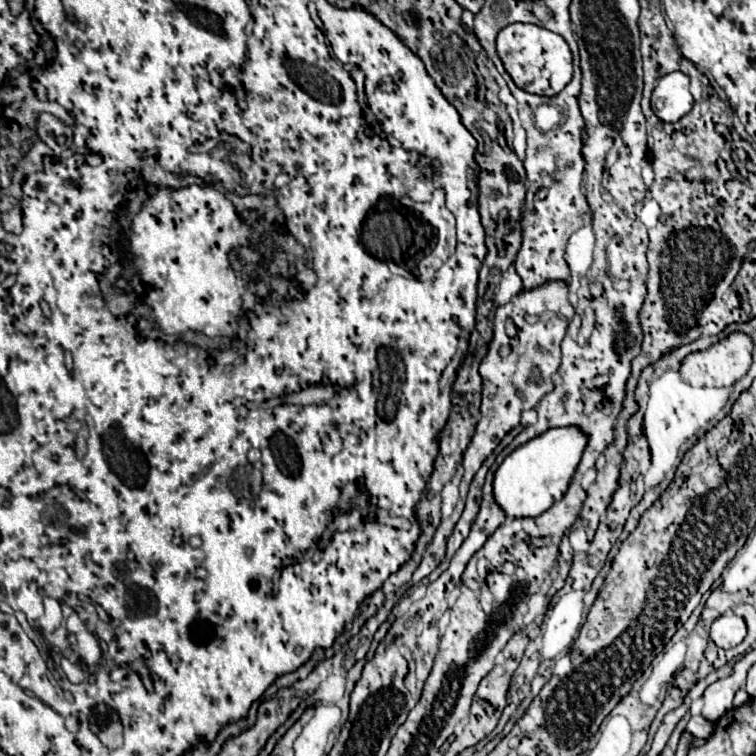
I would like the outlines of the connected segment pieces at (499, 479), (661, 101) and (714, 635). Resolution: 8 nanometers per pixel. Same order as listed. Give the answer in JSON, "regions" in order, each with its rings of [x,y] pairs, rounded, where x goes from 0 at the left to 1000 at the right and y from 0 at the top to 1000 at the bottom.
{"regions":[[[[730,566],[698,587],[683,593],[659,616],[651,638],[653,664],[669,677],[672,685],[706,685],[738,664],[767,611],[775,590],[775,574],[767,566]]],[[[902,95],[876,101],[862,122],[860,140],[876,161],[897,161],[915,143],[915,124],[910,119],[913,103]]],[[[958,812],[944,820],[939,831],[939,844],[950,857],[971,857],[987,841],[987,823],[974,812]]]]}

